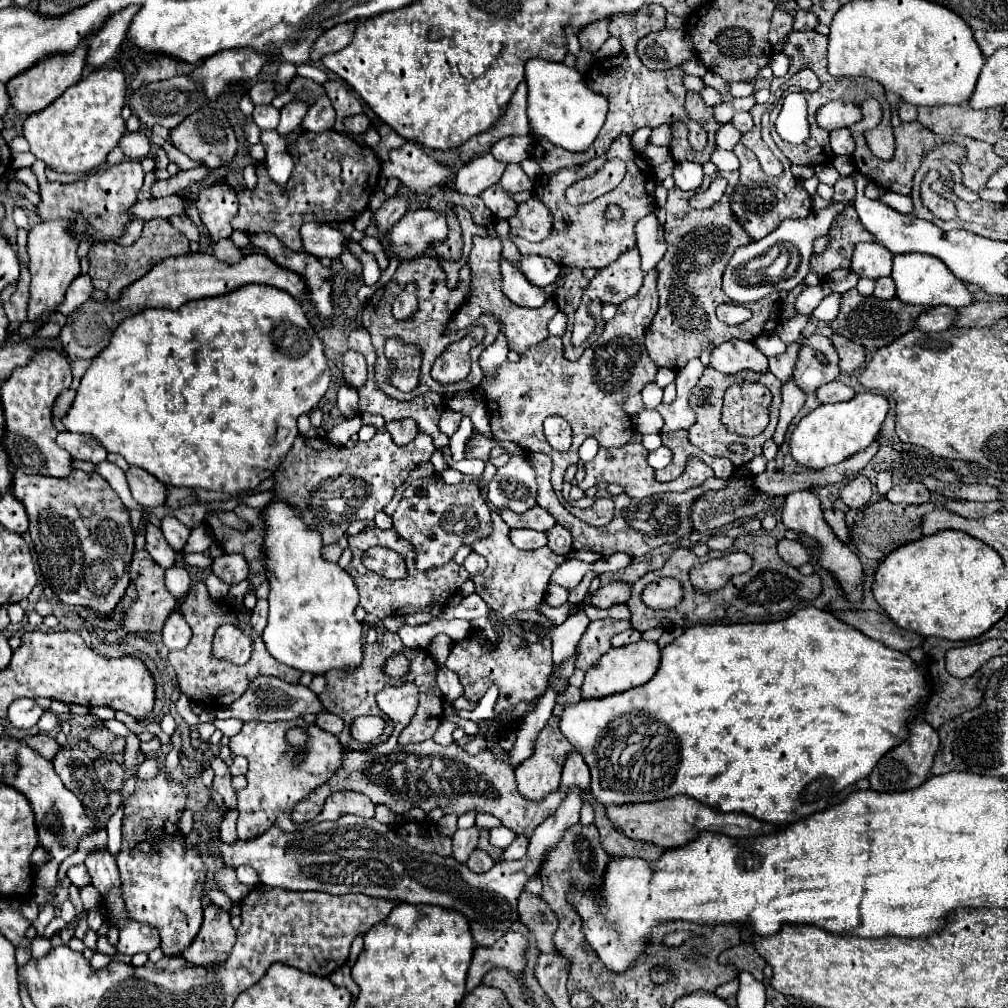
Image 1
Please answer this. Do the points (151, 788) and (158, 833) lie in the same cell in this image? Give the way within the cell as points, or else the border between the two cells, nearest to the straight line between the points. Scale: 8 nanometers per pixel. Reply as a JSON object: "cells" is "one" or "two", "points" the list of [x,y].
{"cells":"one","points":[[162,790]]}

